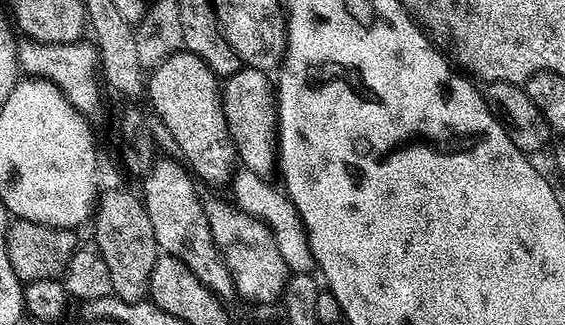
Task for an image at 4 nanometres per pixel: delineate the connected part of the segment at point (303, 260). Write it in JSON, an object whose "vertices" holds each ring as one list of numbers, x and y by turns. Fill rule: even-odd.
{"vertices":[[245,169,237,170,230,182,230,189,234,197,232,198,233,204,246,214,268,224,289,272,309,274,315,270,316,264,314,255,311,253,310,242,307,239,305,220,300,217,299,211,292,205,291,199,285,195,285,192,276,185,275,187,263,176]]}

